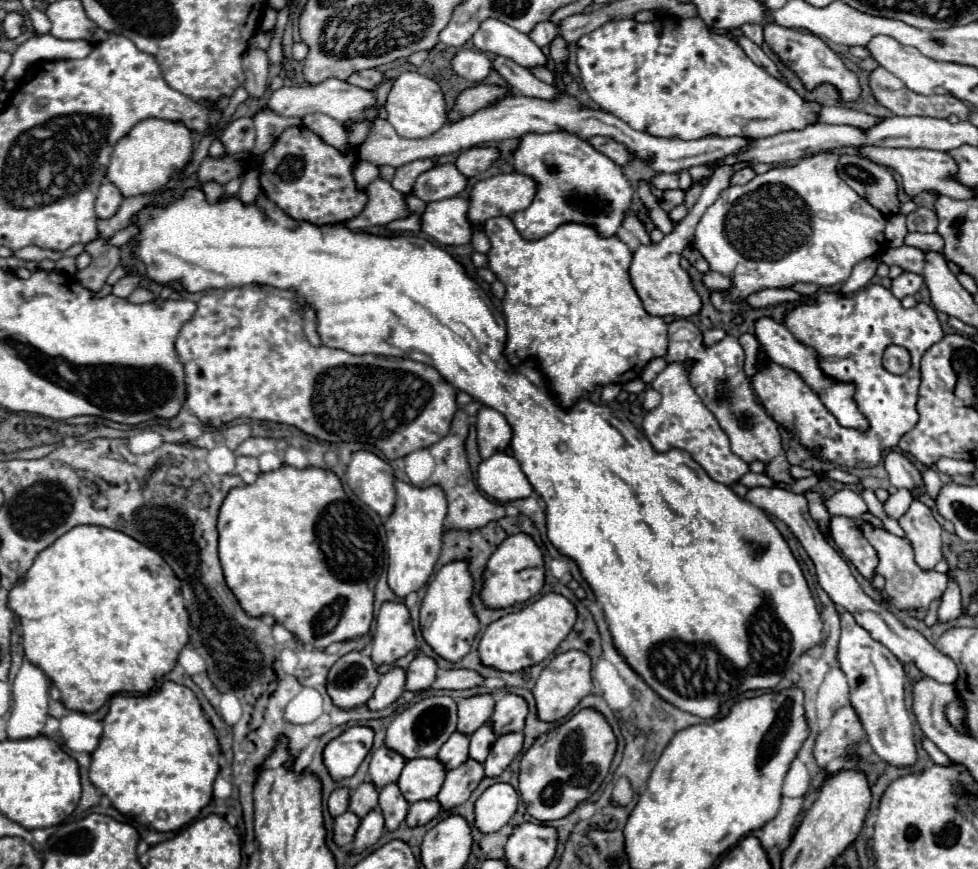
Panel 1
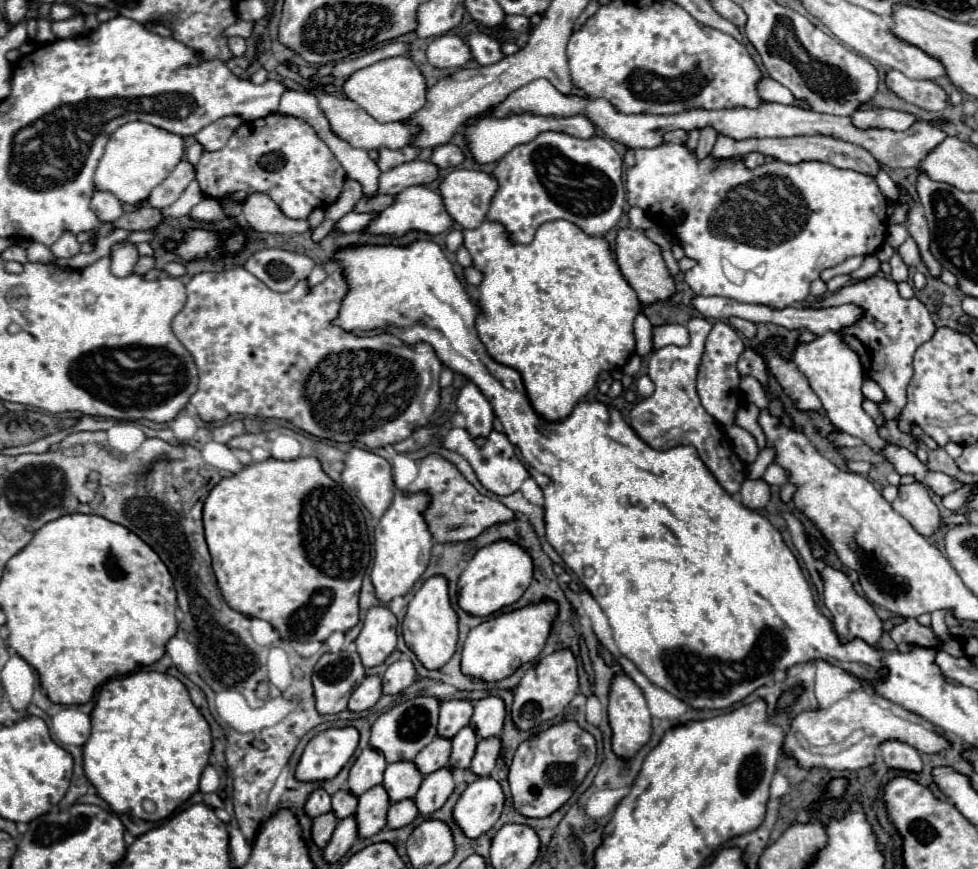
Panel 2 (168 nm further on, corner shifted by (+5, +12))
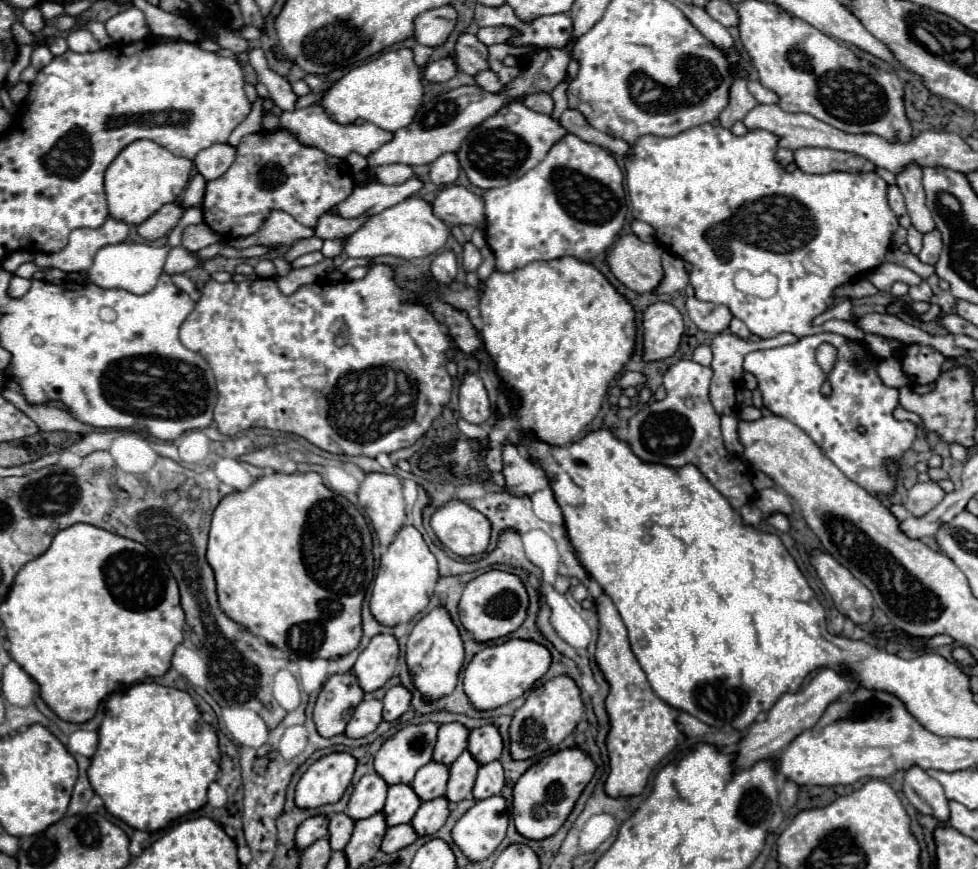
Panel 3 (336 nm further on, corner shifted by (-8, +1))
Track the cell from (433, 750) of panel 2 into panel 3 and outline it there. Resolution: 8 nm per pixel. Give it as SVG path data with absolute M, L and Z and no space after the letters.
M430 761L428 765L424 765L412 781L412 789L422 801L442 797L446 785L448 785L448 765L438 761Z

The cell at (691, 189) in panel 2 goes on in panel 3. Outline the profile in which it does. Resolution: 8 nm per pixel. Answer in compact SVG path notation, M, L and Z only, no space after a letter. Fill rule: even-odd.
M710 123L700 125L700 127L692 127L688 131L682 131L674 137L656 137L656 135L644 135L634 143L634 159L626 161L626 183L628 183L628 193L630 193L630 201L632 201L632 213L636 219L646 221L654 227L658 241L670 249L674 255L686 259L688 263L692 263L692 277L690 283L696 291L696 297L700 301L710 301L710 303L722 303L726 307L730 307L732 315L742 319L746 323L746 327L758 335L758 337L776 337L778 333L792 333L796 337L804 337L804 335L814 335L816 327L812 327L814 317L818 317L820 313L824 313L832 303L832 291L846 283L848 279L868 273L872 269L876 269L878 265L884 263L886 253L890 251L890 241L892 241L892 233L898 229L898 219L894 215L894 211L888 205L888 185L886 181L876 175L876 173L826 173L826 175L810 175L804 173L800 169L786 173L776 161L776 135L768 133L768 131L750 131L744 137L736 137L732 135L728 129L722 129L720 125L714 127ZM746 269L748 273L754 275L764 275L764 273L772 273L778 277L778 289L772 297L762 299L762 297L754 297L754 295L746 295L742 291L738 291L734 287L734 273Z

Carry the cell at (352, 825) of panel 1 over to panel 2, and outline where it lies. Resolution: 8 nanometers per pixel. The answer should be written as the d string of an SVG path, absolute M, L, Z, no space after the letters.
M333 812L317 816L313 820L313 826L311 826L311 840L313 840L313 844L317 848L325 848L325 844L329 842L335 826L337 826L337 818L335 818Z

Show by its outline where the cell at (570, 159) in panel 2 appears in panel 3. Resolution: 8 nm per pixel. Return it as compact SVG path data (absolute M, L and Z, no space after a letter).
M566 135L546 159L516 181L484 191L486 241L496 257L496 269L514 271L532 261L572 255L592 261L604 253L626 221L624 173L616 159L598 145Z

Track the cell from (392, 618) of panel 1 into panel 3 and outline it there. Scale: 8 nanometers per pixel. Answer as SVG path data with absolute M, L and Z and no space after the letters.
M376 635L370 645L360 653L354 665L354 673L360 679L360 687L364 687L366 693L380 689L394 675L398 655L400 647L394 635Z

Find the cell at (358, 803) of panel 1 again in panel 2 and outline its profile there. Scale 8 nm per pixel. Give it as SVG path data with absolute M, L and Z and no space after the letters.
M339 790L333 798L331 798L331 812L335 814L337 820L343 820L347 816L353 816L357 810L357 798L347 792L347 790Z

